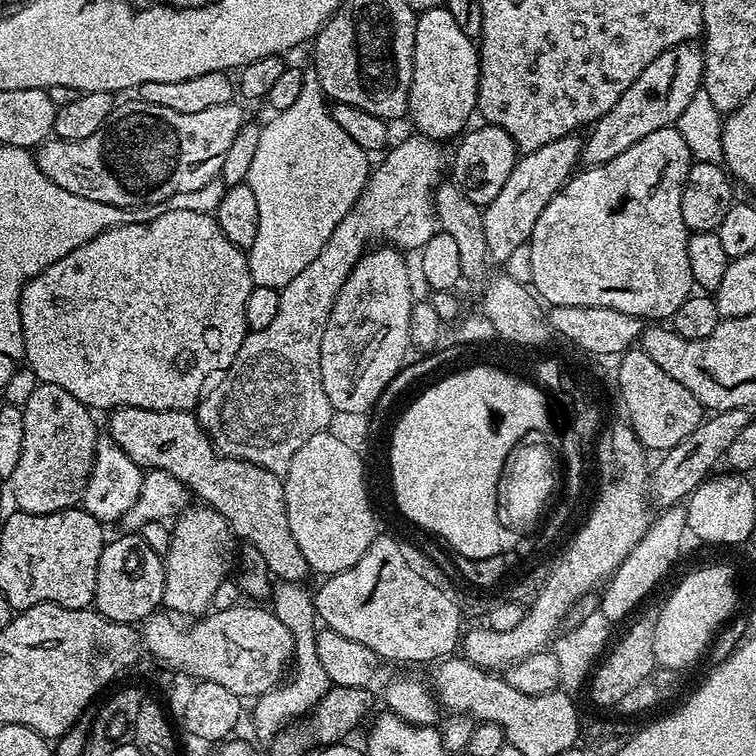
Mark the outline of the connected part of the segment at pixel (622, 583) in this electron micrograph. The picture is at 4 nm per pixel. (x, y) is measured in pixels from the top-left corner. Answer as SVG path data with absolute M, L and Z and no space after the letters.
M683 507L663 509L649 524L648 533L640 539L638 546L626 554L624 561L603 585L599 593L601 596L598 596L598 611L606 614L606 618L613 622L619 622L623 616L631 617L637 611L635 608L651 594L652 587L675 566L680 556L680 547L684 544L687 526L687 514Z

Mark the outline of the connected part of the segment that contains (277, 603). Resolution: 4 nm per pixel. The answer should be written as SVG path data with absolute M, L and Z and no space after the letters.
M280 582L271 589L270 609L277 616L279 622L282 622L282 625L286 626L287 630L290 630L290 634L293 635L295 640L294 660L300 665L297 666L292 680L285 679L279 686L269 689L267 693L255 701L256 709L252 712L252 724L256 727L257 737L255 736L255 739L257 741L271 741L272 737L289 722L307 716L316 703L327 694L330 687L326 678L326 670L322 670L322 662L318 662L316 650L318 617L314 596L304 587L303 583L286 584Z

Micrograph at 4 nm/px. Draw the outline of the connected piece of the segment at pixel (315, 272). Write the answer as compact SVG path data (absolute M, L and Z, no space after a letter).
M419 134L411 135L397 144L395 141L383 153L384 161L377 168L375 165L371 169L364 189L360 191L360 197L356 199L346 218L342 218L342 222L334 226L334 234L330 234L318 258L314 258L314 262L310 262L310 266L306 266L306 270L302 270L302 274L298 274L294 282L279 289L280 301L274 322L257 332L249 331L228 371L207 389L206 398L201 399L195 409L196 419L213 441L229 440L232 444L245 444L243 455L270 470L275 476L283 478L288 473L290 458L298 454L298 450L302 450L304 443L310 442L314 434L325 431L332 416L334 417L332 403L330 398L326 398L326 390L322 386L322 334L326 330L330 310L346 278L352 273L352 267L377 242L383 242L397 250L419 250L426 246L426 242L430 242L430 238L434 238L438 230L434 197L436 187L442 183L443 176L440 175L443 172L445 175L446 172L446 156L444 160L444 152L440 149L443 147L437 141Z

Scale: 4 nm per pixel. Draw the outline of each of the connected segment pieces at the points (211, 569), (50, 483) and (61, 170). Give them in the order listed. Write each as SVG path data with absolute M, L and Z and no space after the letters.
M189 506L175 517L171 525L172 537L168 540L168 553L163 553L164 602L163 607L177 617L197 618L212 608L214 590L229 579L234 568L232 540L234 533L228 527L226 518L207 506Z
M44 383L39 384L39 386L35 388L34 393L30 394L29 401L22 405L22 410L22 455L18 458L14 473L8 477L10 492L16 504L14 506L21 512L32 514L54 513L60 512L64 508L75 507L83 499L85 486L88 483L88 476L92 471L93 458L96 455L96 438L98 435L98 429L96 429L96 424L92 418L93 413L91 412L91 409L78 402L72 394L67 393L67 391L60 386L55 386L53 383Z
M132 98L125 104L117 103L112 109L110 118L106 118L106 122L102 126L98 126L98 130L94 130L94 134L90 134L90 138L81 140L49 138L35 149L34 155L42 174L46 174L50 178L50 182L62 186L62 190L70 190L70 194L78 194L82 198L90 198L93 202L102 202L119 208L137 208L143 204L164 204L171 196L176 196L179 192L200 192L212 179L215 181L219 177L220 167L226 158L226 150L230 150L234 137L238 135L238 130L242 130L242 126L246 123L246 116L238 104L233 102L222 106L210 106L210 110L198 110L194 114L181 114L180 111L170 110L167 106L154 106L154 102L142 102L138 98Z

